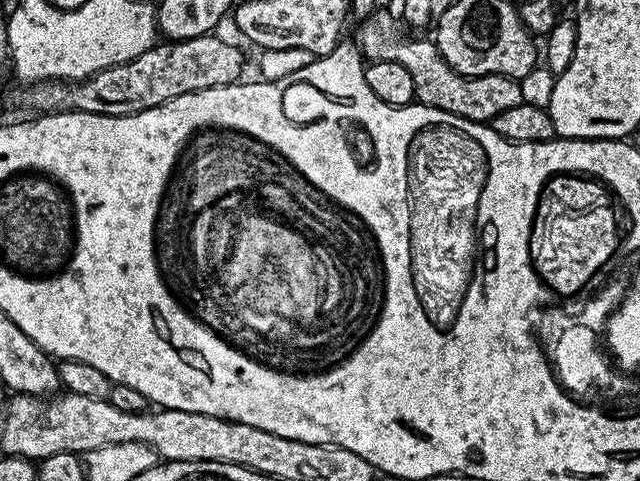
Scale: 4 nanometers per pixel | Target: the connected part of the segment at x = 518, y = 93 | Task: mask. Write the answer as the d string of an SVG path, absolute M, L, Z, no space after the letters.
M368 30L364 34L365 59L394 60L403 64L414 80L416 102L421 106L436 106L440 110L450 112L459 118L471 122L491 123L498 112L506 112L506 108L514 108L514 104L522 104L522 88L519 81L506 76L491 74L490 76L462 76L446 64L446 60L438 52L435 41L424 38L387 38L380 30Z

